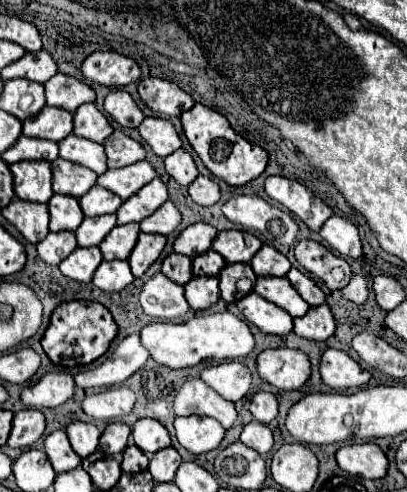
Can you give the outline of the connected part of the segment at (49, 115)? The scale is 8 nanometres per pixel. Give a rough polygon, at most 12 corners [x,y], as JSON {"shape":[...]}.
{"shape":[[45,105],[23,121],[23,135],[63,141],[73,129],[73,115]]}

